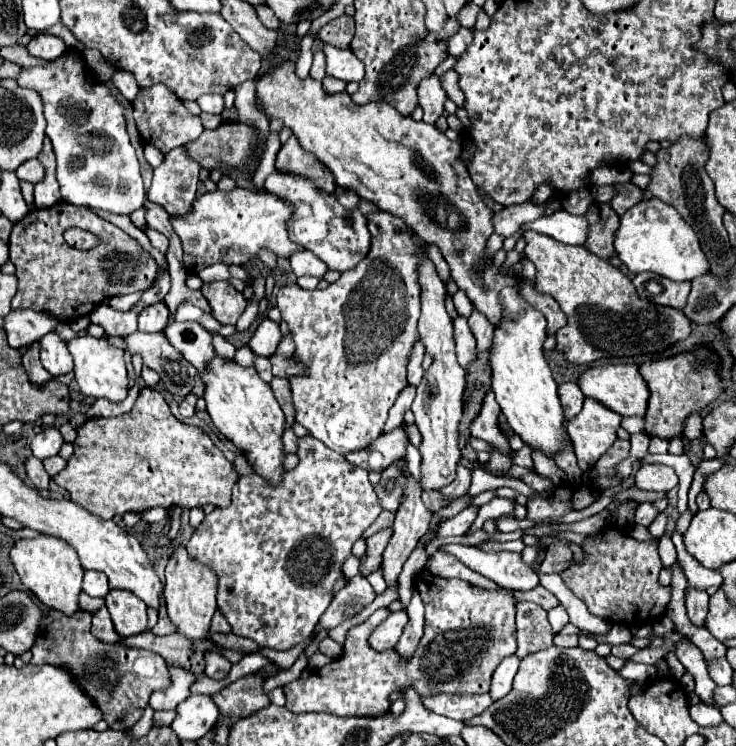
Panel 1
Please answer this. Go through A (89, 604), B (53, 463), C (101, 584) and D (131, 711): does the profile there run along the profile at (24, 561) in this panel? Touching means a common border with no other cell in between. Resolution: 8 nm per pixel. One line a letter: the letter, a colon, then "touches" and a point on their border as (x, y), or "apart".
A: touches (78, 600)
B: apart
C: touches (82, 580)
D: touches (63, 613)

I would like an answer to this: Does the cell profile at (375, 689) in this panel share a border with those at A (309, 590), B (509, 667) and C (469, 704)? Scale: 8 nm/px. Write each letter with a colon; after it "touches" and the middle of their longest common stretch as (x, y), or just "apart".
A: apart
B: touches (496, 668)
C: touches (475, 693)

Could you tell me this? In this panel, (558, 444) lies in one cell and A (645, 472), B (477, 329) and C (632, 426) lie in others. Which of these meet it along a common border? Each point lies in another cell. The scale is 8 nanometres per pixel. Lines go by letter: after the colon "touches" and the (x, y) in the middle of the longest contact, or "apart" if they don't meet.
A: apart
B: touches (493, 339)
C: apart

